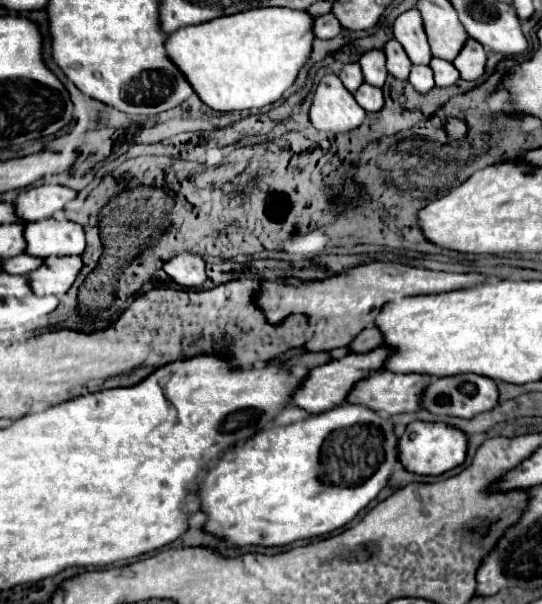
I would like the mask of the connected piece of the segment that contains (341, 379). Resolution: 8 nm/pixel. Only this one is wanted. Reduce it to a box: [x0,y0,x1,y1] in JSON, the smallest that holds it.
[289,346,389,414]

